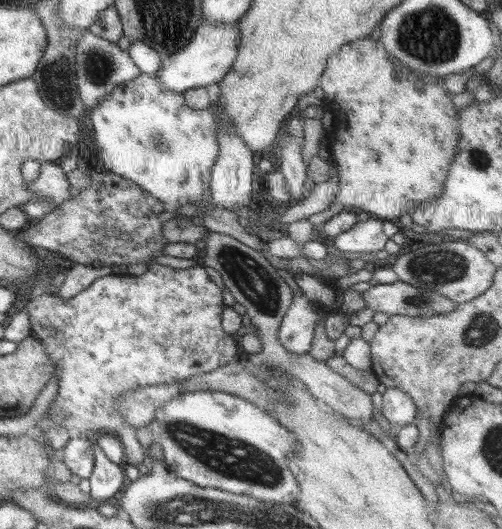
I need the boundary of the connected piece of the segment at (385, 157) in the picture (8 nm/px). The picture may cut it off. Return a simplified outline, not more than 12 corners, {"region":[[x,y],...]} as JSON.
{"region":[[358,38],[319,78],[336,203],[400,219],[442,194],[460,110]]}

